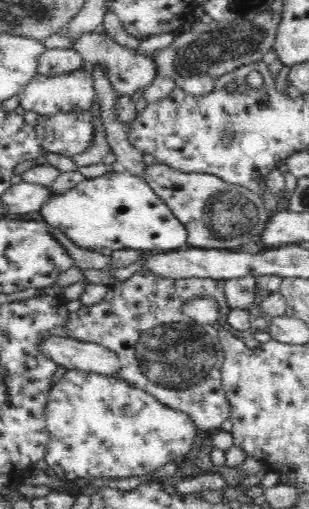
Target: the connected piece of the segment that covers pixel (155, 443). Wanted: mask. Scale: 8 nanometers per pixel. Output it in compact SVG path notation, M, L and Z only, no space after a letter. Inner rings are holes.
M66 370L63 377L50 386L41 412L50 437L44 460L51 474L65 481L99 477L129 479L153 474L167 463L180 464L191 448L197 428L185 412L167 407L155 396L127 384L121 377L110 378L79 370Z

